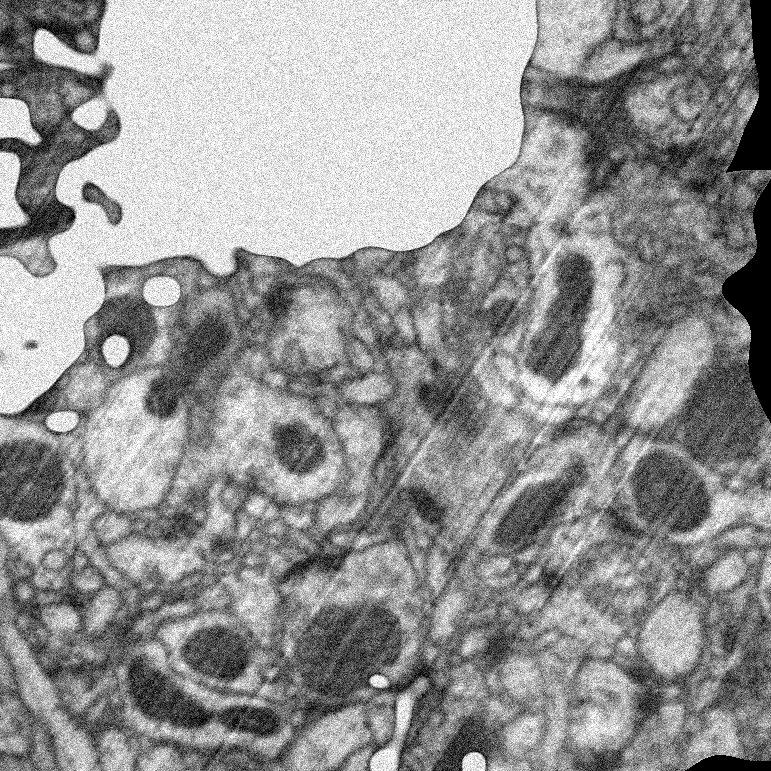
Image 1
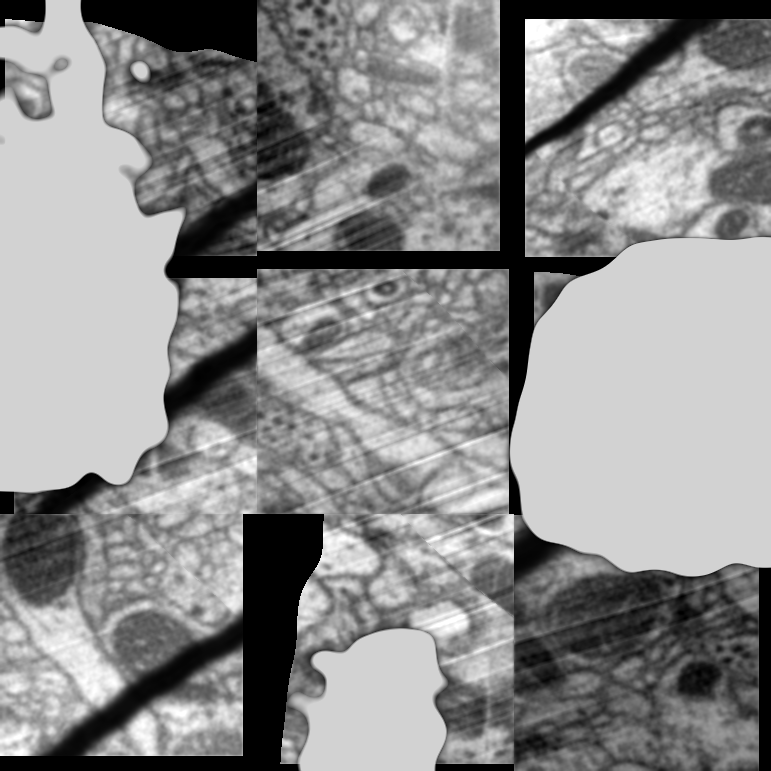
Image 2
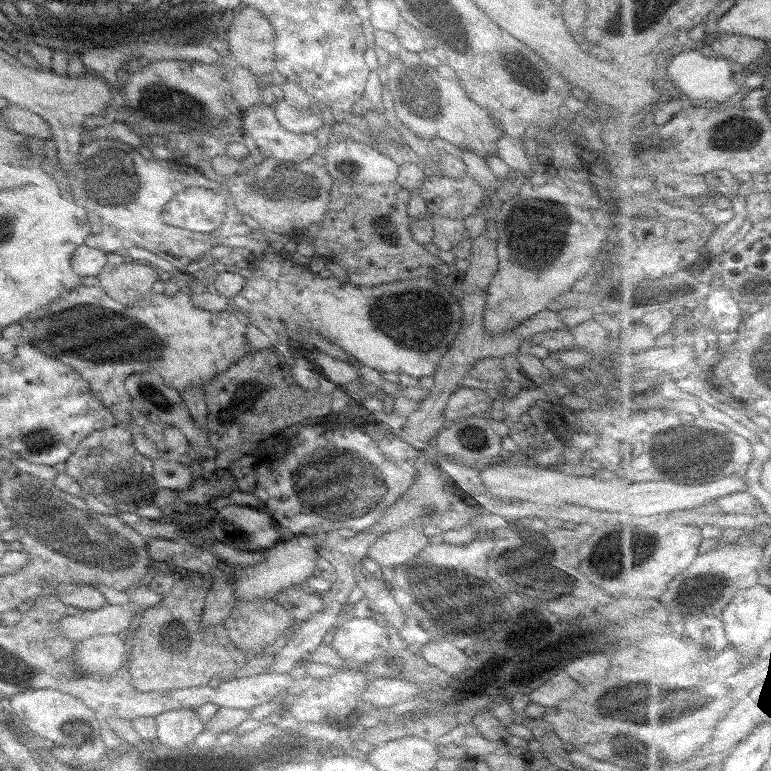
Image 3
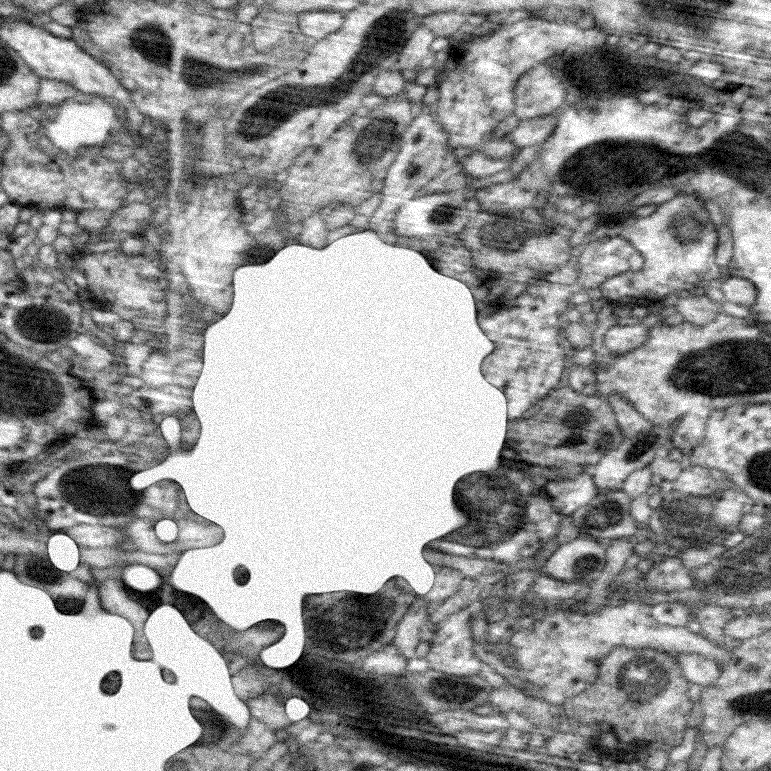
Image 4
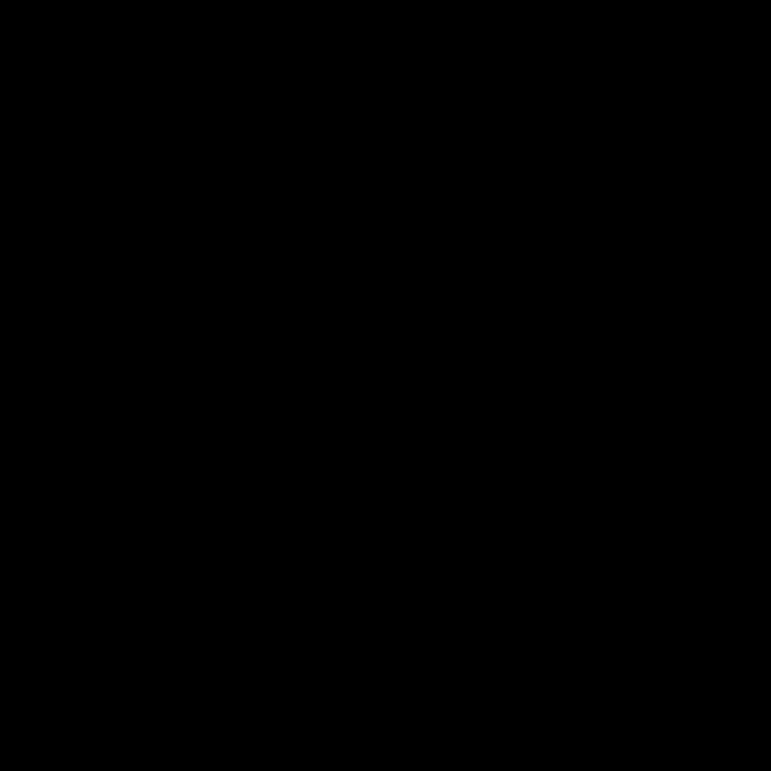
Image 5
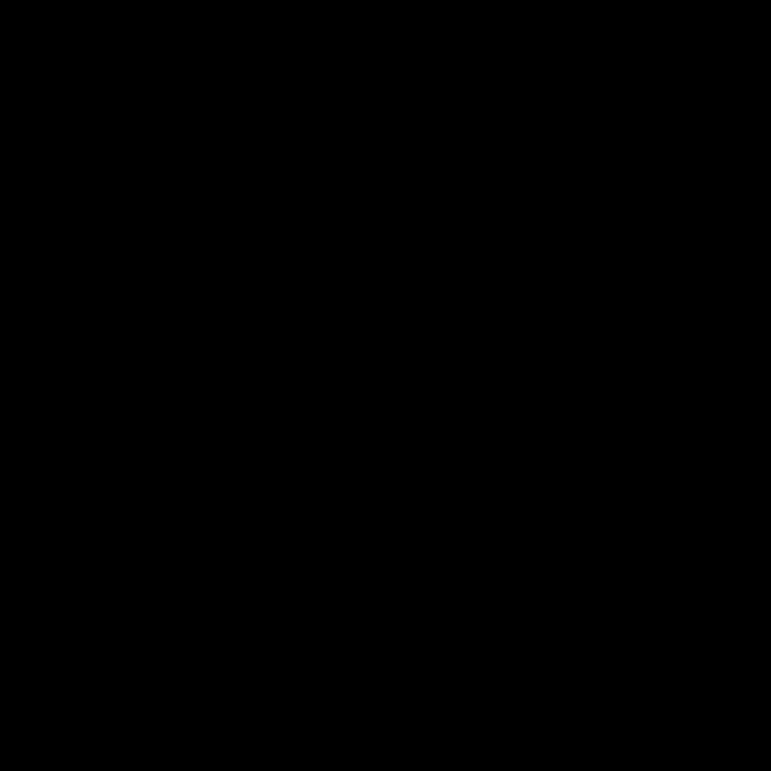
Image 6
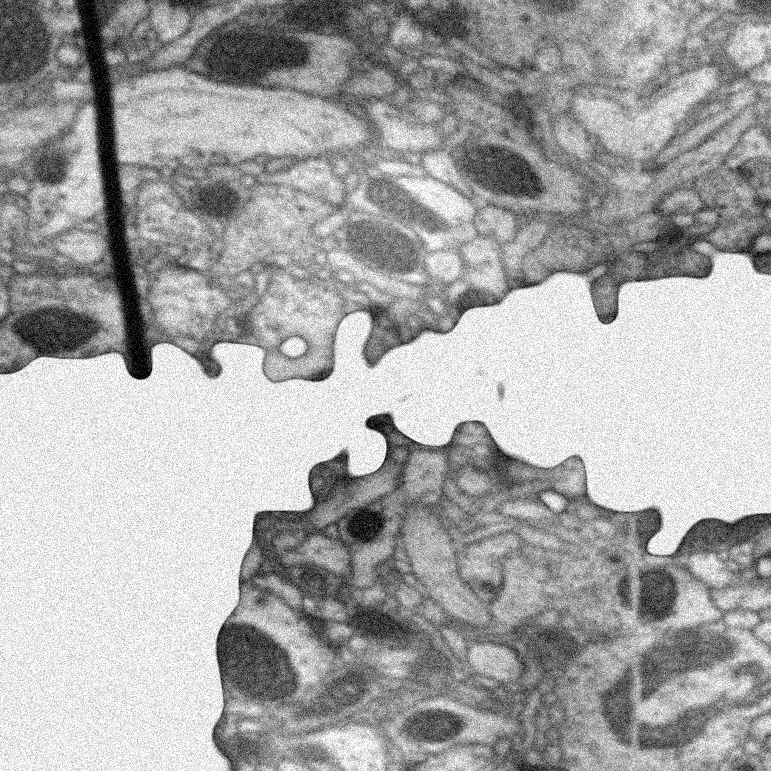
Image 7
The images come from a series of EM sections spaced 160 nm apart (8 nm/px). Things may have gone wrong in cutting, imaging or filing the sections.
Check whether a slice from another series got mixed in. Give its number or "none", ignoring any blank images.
1

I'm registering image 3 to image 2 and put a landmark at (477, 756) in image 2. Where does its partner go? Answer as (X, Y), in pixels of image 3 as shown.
(635, 189)

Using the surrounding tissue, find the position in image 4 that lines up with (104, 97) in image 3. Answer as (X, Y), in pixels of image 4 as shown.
(698, 147)

